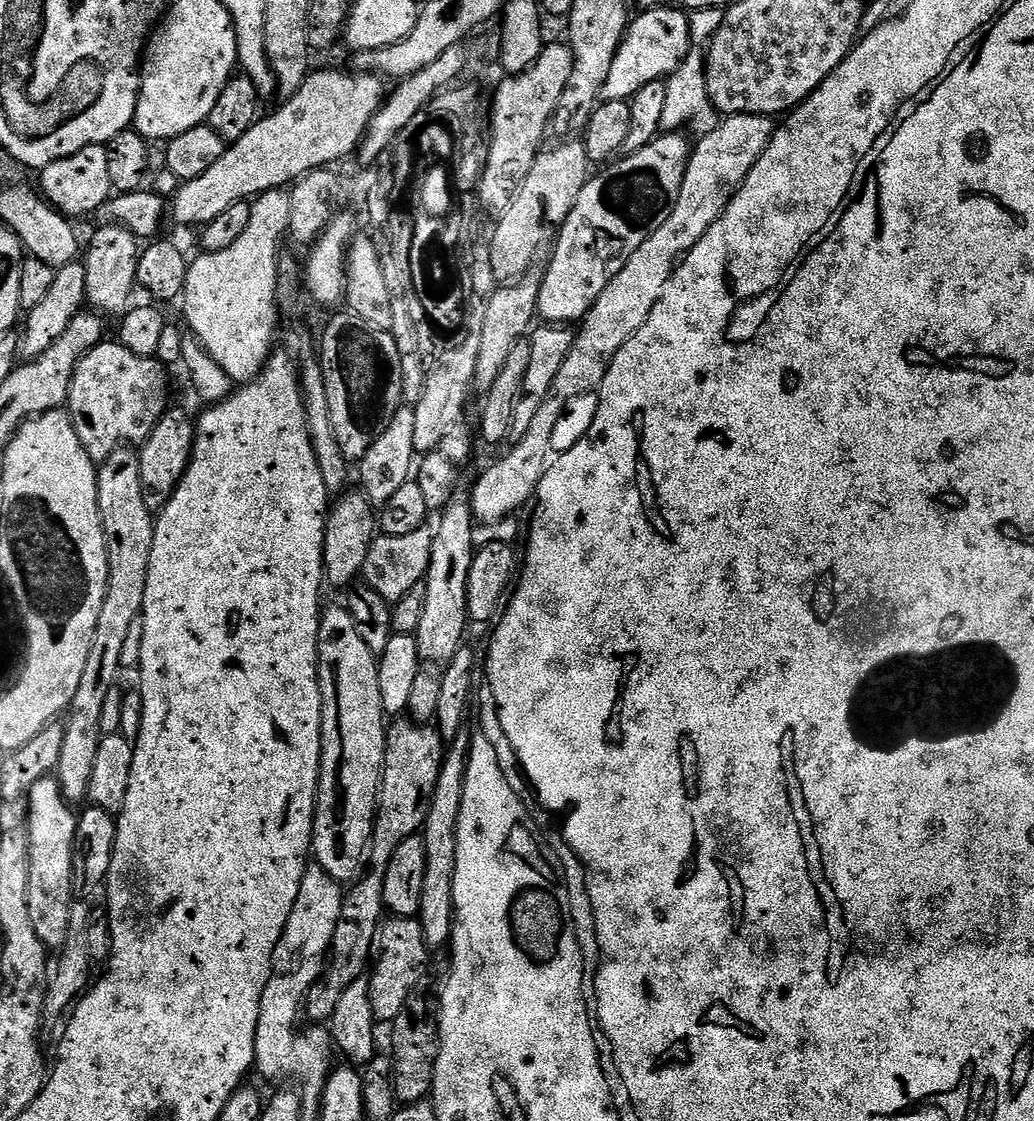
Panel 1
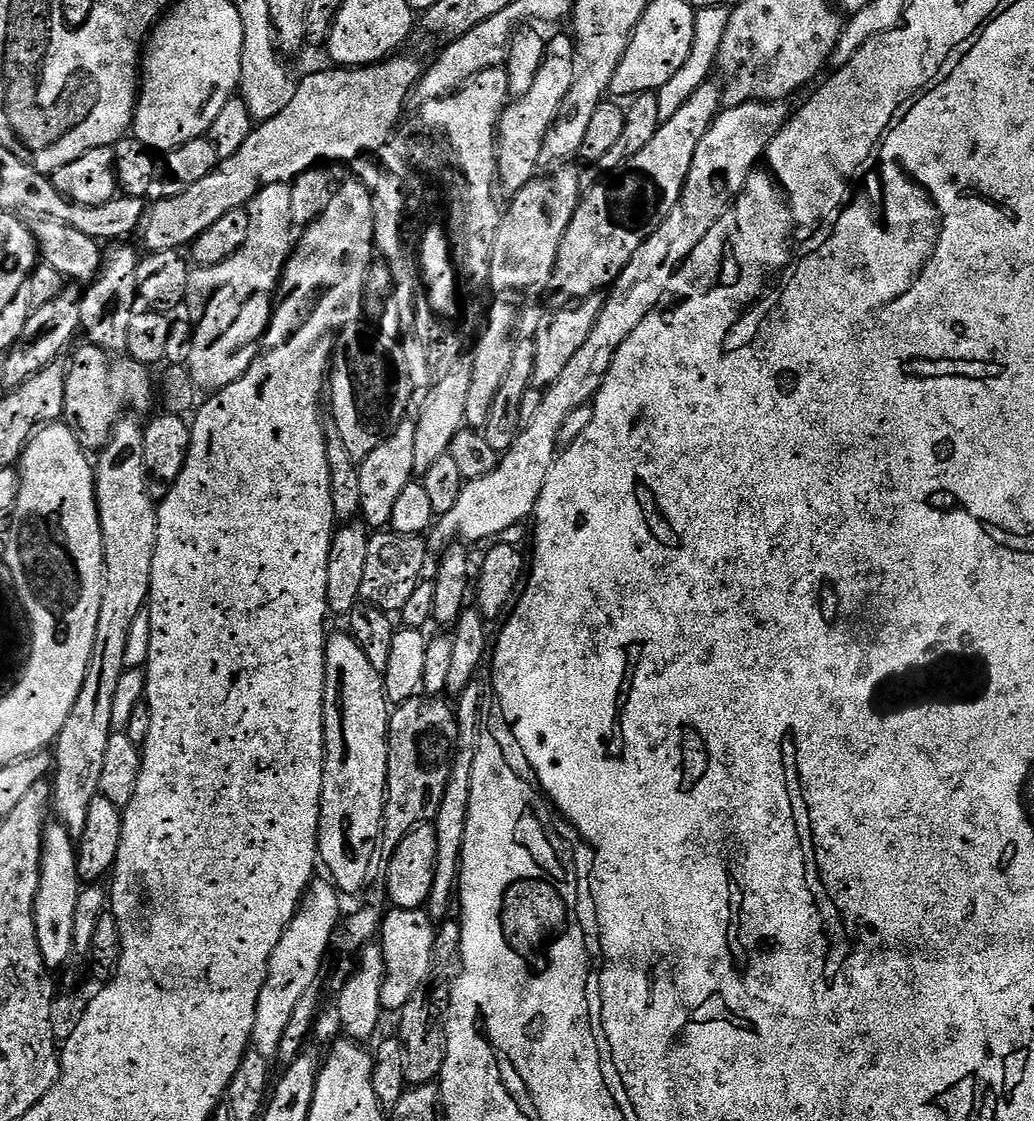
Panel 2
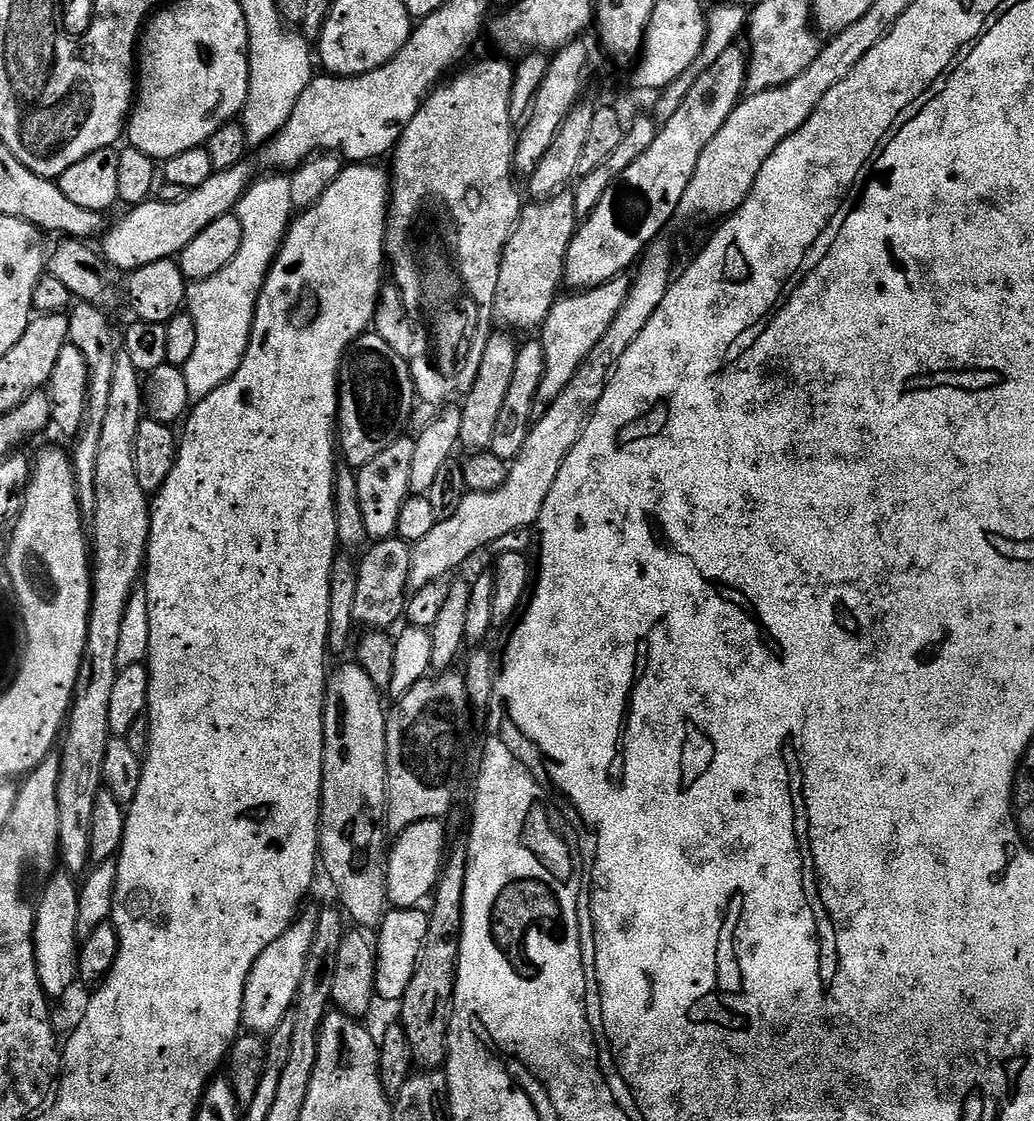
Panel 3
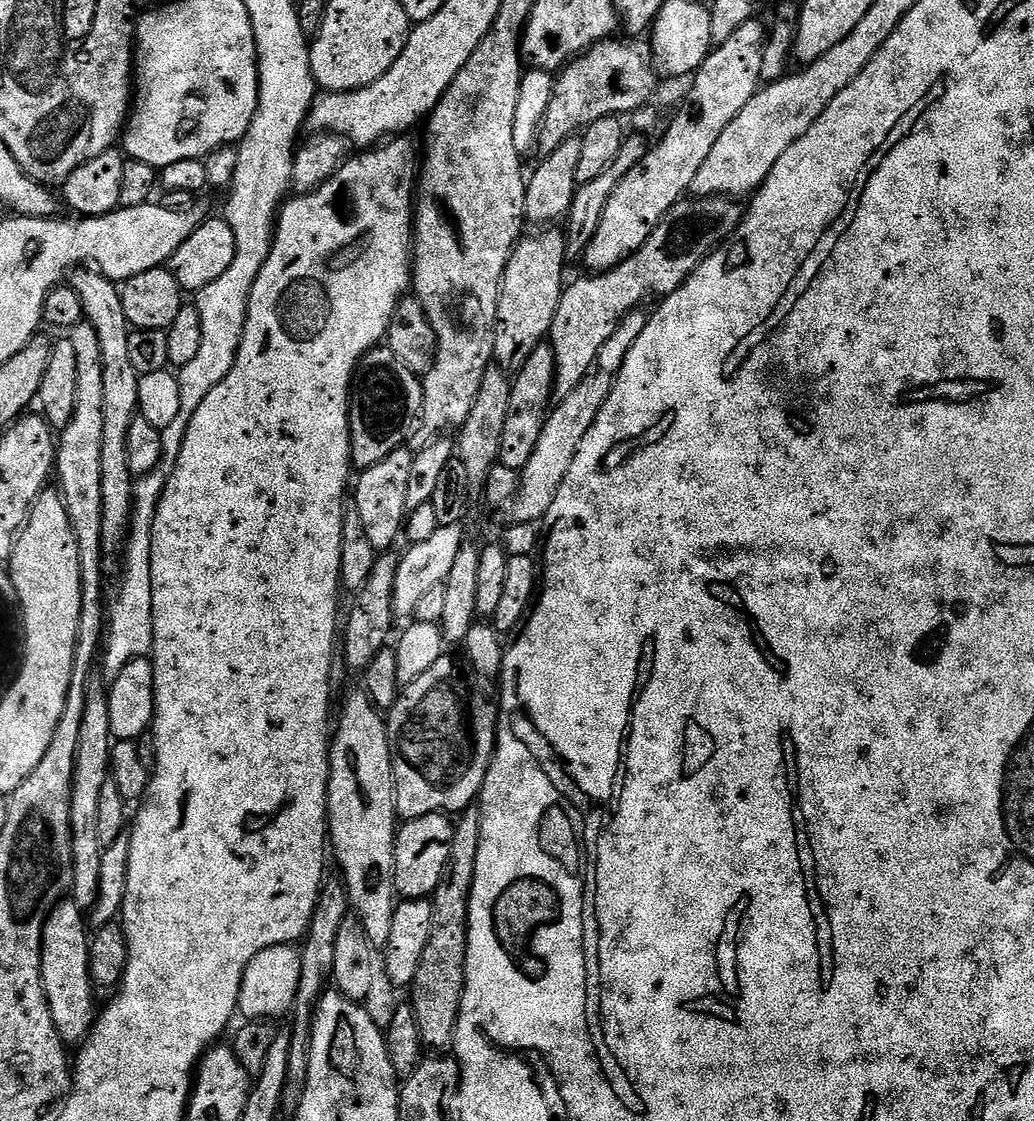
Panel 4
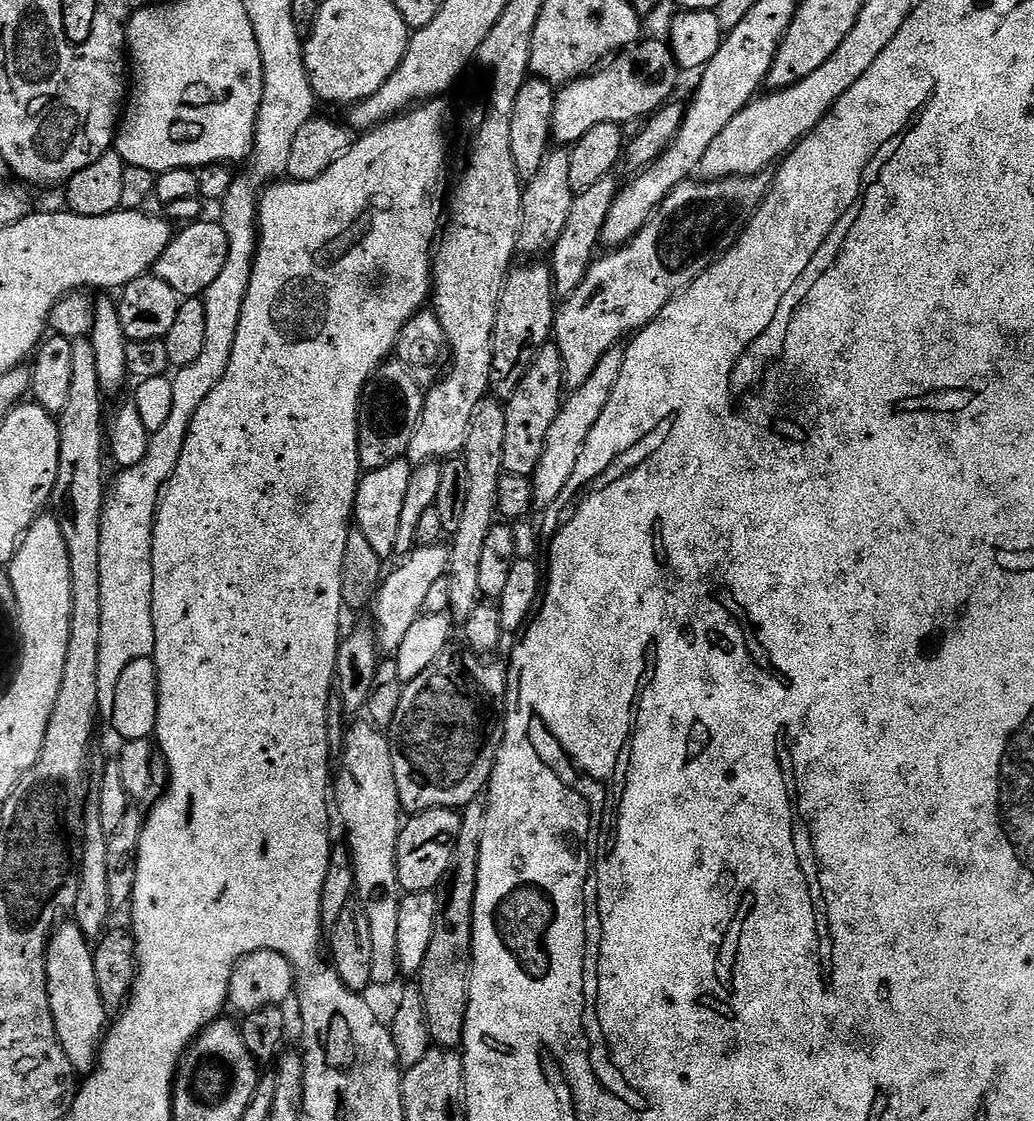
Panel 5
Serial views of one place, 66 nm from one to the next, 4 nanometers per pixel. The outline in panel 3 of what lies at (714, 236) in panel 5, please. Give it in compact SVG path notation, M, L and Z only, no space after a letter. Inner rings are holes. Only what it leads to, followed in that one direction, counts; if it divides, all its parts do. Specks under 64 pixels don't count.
M627 275L616 276L596 288L585 288L575 294L568 294L572 296L561 295L553 304L538 332L542 350L546 350L546 371L542 374L542 386L538 386L534 413L545 412L554 398L558 398L558 394L562 394L566 386L570 386L574 374L578 374L578 370L586 362L590 350L594 350L594 346L602 342L602 334L610 330L610 322L614 322L618 310L624 305L629 287Z

